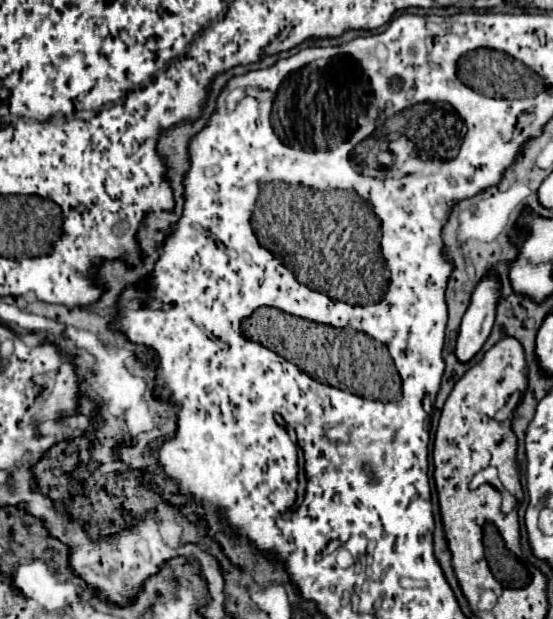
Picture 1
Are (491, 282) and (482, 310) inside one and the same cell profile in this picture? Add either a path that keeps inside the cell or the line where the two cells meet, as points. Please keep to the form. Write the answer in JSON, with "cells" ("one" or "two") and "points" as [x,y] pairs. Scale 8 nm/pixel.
{"cells":"one","points":[[483,295]]}

